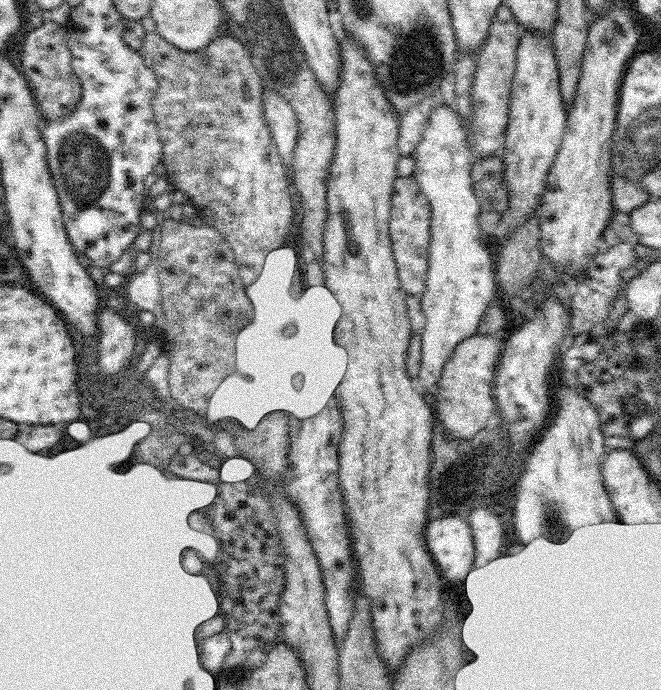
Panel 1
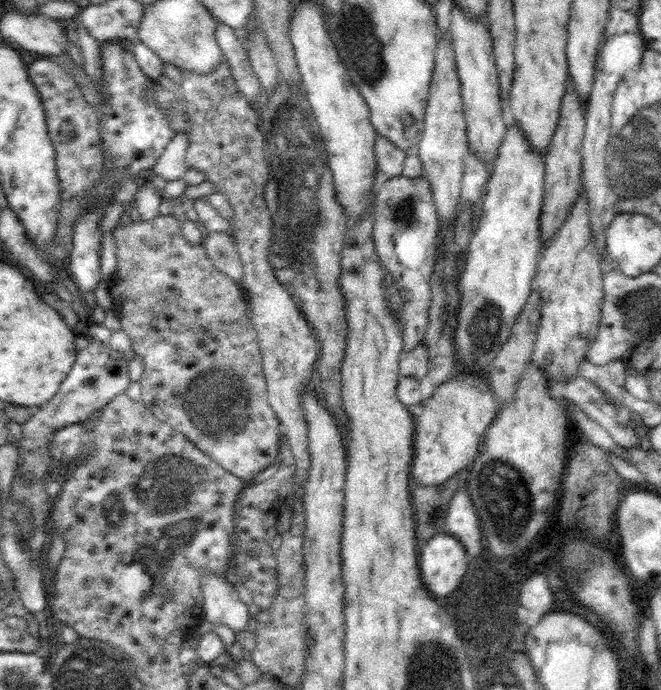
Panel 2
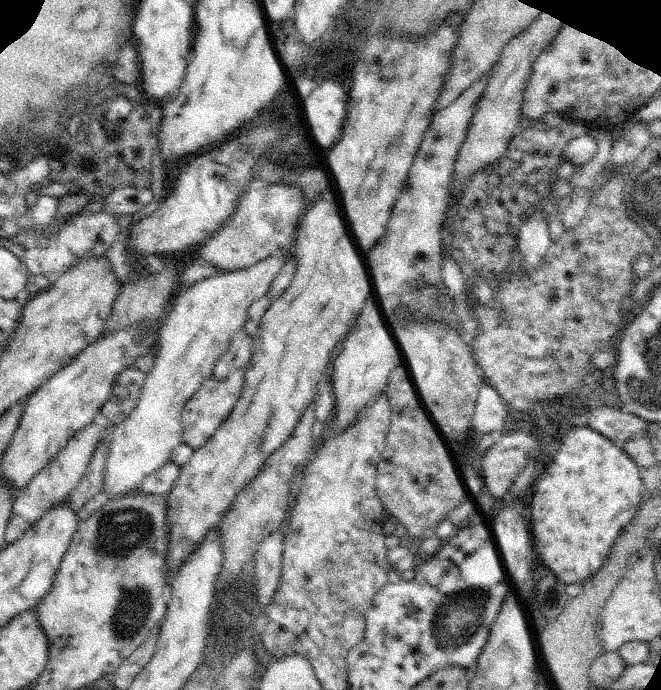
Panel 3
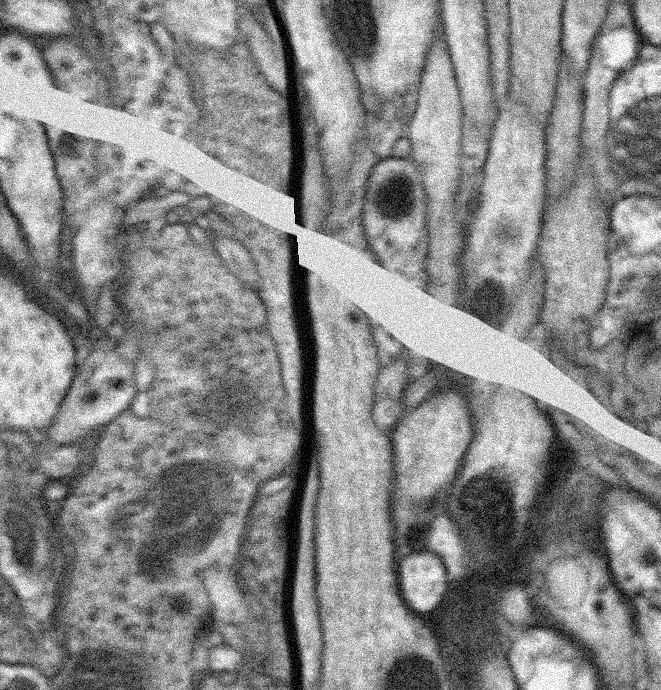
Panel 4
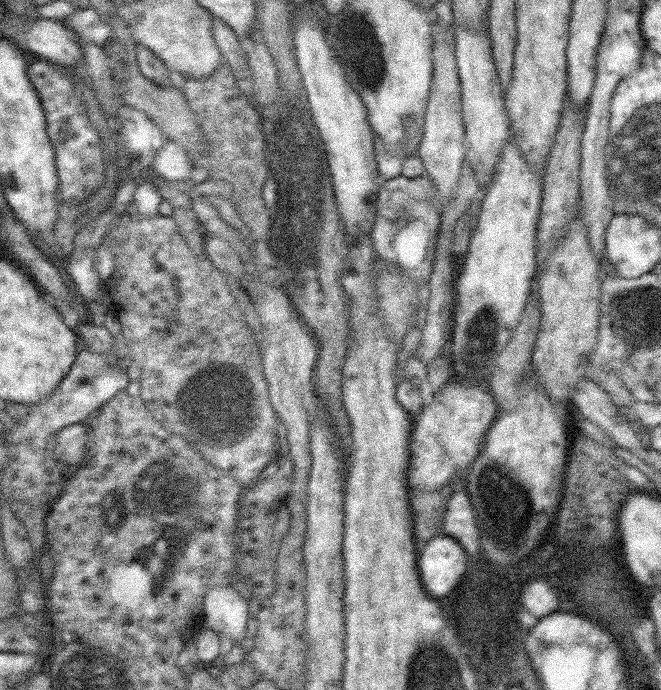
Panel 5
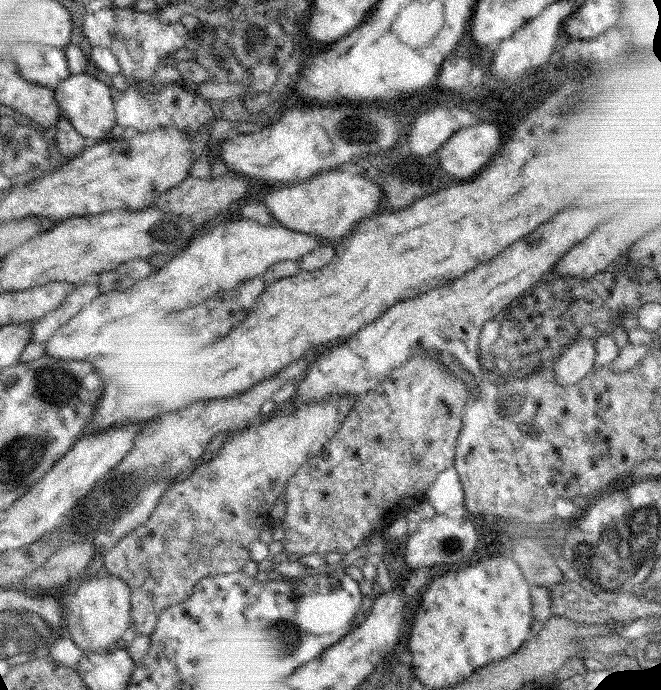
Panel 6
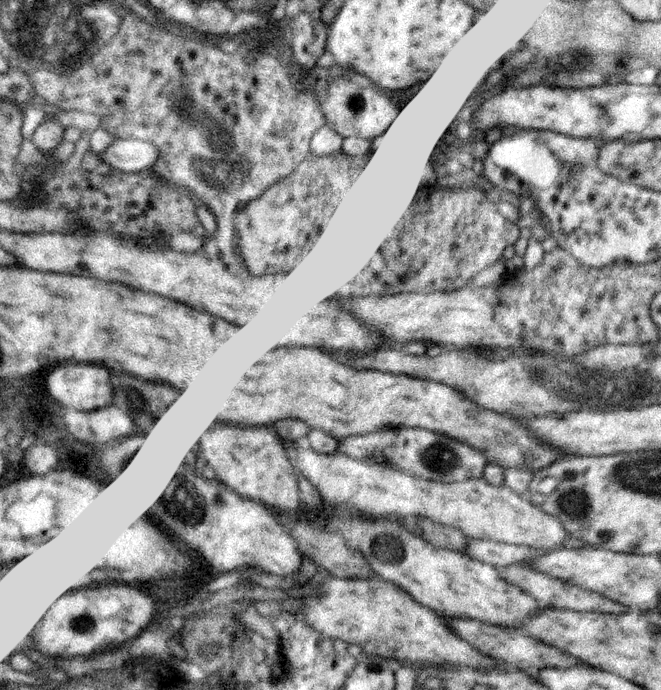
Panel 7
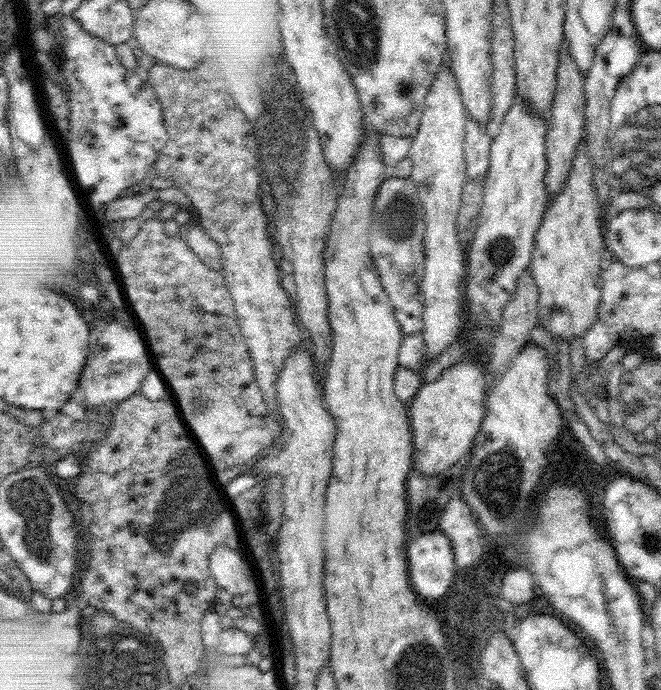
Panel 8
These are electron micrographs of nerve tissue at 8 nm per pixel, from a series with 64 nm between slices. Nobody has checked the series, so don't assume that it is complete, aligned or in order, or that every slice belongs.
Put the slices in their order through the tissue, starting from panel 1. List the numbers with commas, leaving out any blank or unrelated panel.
1, 3, 6, 7, 8, 4, 2, 5

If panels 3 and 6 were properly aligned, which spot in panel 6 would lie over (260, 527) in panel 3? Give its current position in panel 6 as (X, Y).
(161, 459)

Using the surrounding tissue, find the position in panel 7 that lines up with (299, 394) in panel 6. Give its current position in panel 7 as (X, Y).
(403, 343)

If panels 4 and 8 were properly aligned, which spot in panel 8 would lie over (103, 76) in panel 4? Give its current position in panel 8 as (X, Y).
(64, 100)

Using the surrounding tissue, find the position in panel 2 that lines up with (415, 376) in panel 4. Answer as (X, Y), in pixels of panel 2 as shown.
(441, 350)

